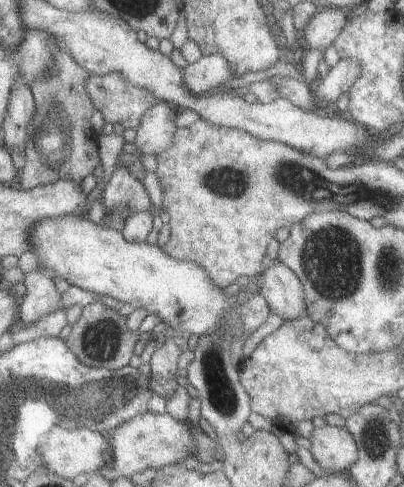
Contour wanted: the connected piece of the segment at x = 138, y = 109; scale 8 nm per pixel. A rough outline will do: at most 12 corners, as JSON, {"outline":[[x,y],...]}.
{"outline":[[90,74],[85,90],[106,124],[136,130],[160,101],[122,74]]}

